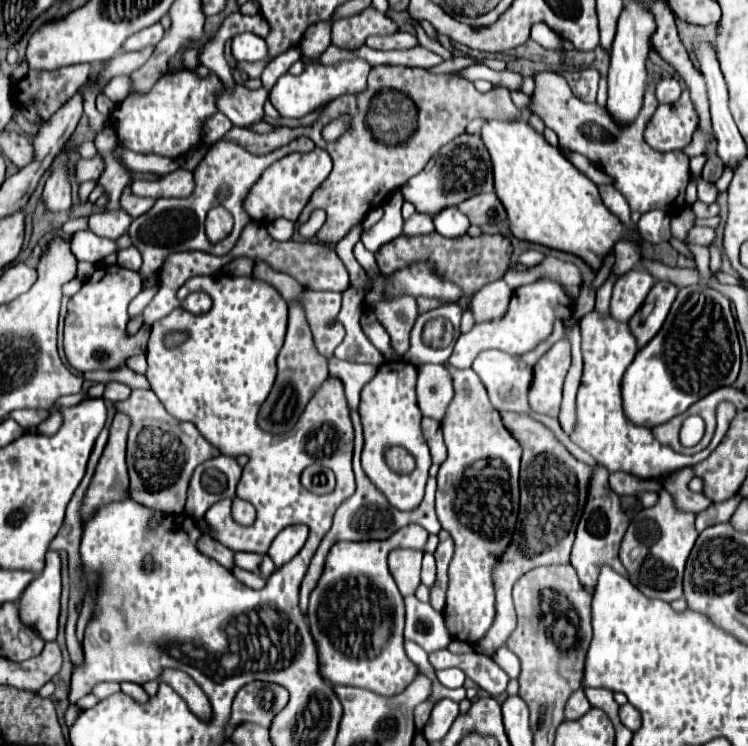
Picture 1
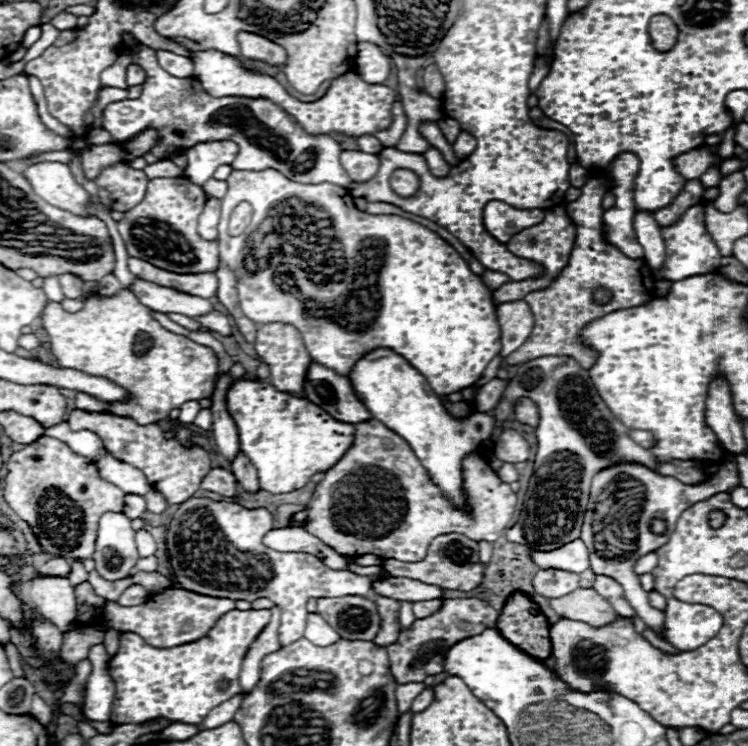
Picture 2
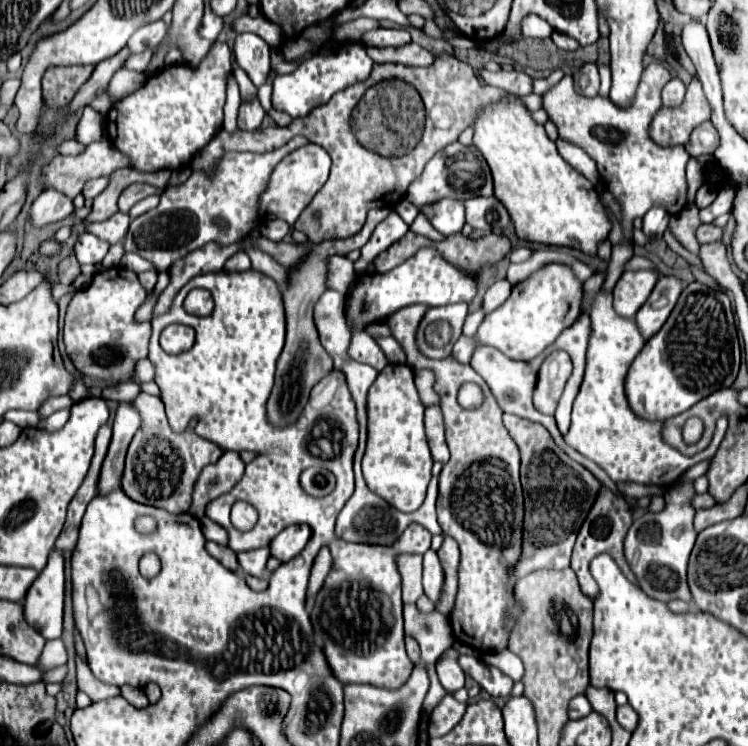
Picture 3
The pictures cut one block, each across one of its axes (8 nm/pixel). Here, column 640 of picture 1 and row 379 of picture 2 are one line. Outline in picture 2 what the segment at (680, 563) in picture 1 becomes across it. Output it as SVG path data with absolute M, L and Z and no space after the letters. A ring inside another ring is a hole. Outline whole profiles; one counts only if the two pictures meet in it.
M540 356L520 364L516 376L510 380L500 404L496 406L498 426L504 422L504 408L508 402L514 402L520 396L526 396L536 404L540 422L536 426L538 450L534 472L530 476L524 508L518 522L506 530L506 538L514 544L540 552L560 548L562 544L580 538L592 476L606 468L606 464L610 466L614 460L634 460L646 464L658 474L672 476L688 486L696 486L704 480L704 472L692 462L674 462L654 468L654 456L626 436L628 428L606 408L590 380L590 372L570 356Z

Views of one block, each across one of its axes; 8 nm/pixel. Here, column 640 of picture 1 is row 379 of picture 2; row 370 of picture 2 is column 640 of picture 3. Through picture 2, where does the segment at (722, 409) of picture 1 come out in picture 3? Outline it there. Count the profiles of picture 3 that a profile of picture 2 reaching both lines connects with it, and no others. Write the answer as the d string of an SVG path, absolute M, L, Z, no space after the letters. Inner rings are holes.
M598 292L596 302L590 308L590 342L586 356L586 374L580 386L580 392L572 408L572 426L564 440L576 448L580 454L594 460L614 482L638 482L638 484L656 484L662 488L672 488L676 480L694 464L708 460L718 450L726 428L728 418L720 416L716 422L716 432L710 446L696 456L682 456L676 448L668 446L662 440L662 422L640 420L630 412L626 394L624 394L624 376L644 346L636 322L632 318L622 318L612 308L612 294Z

